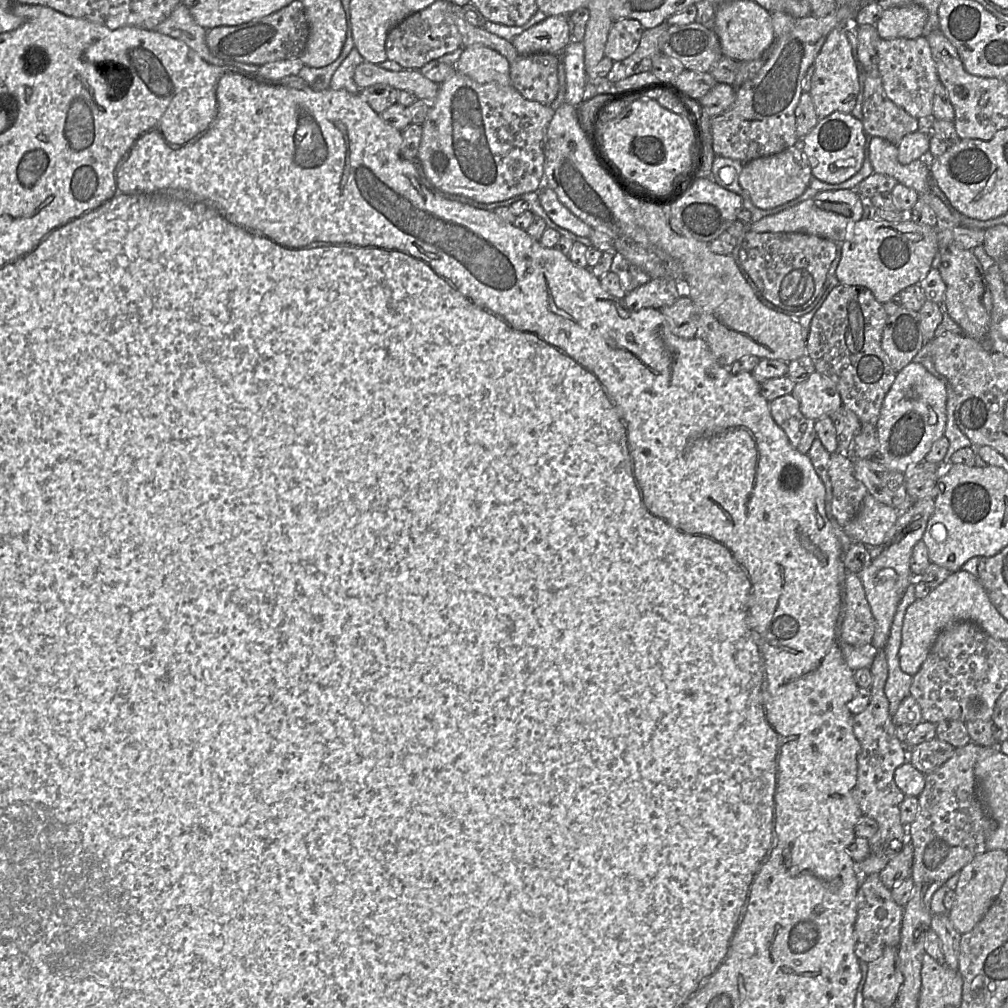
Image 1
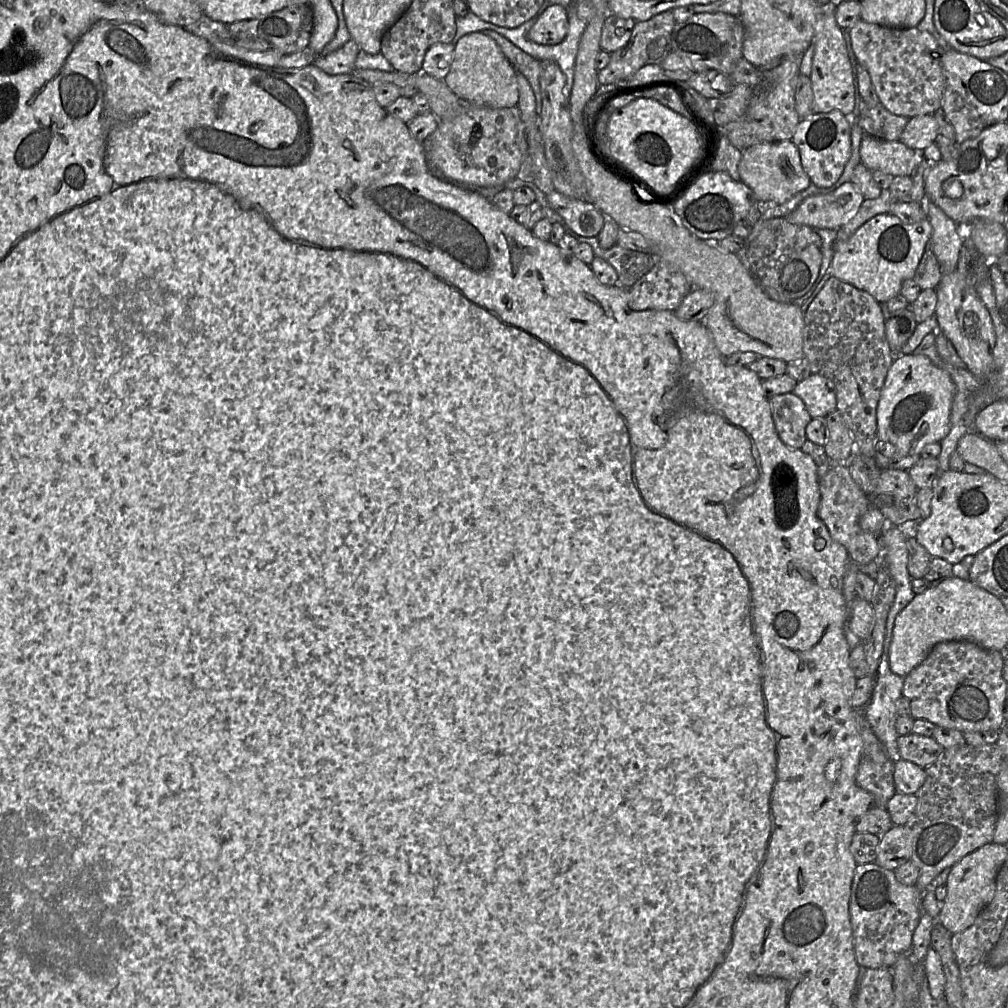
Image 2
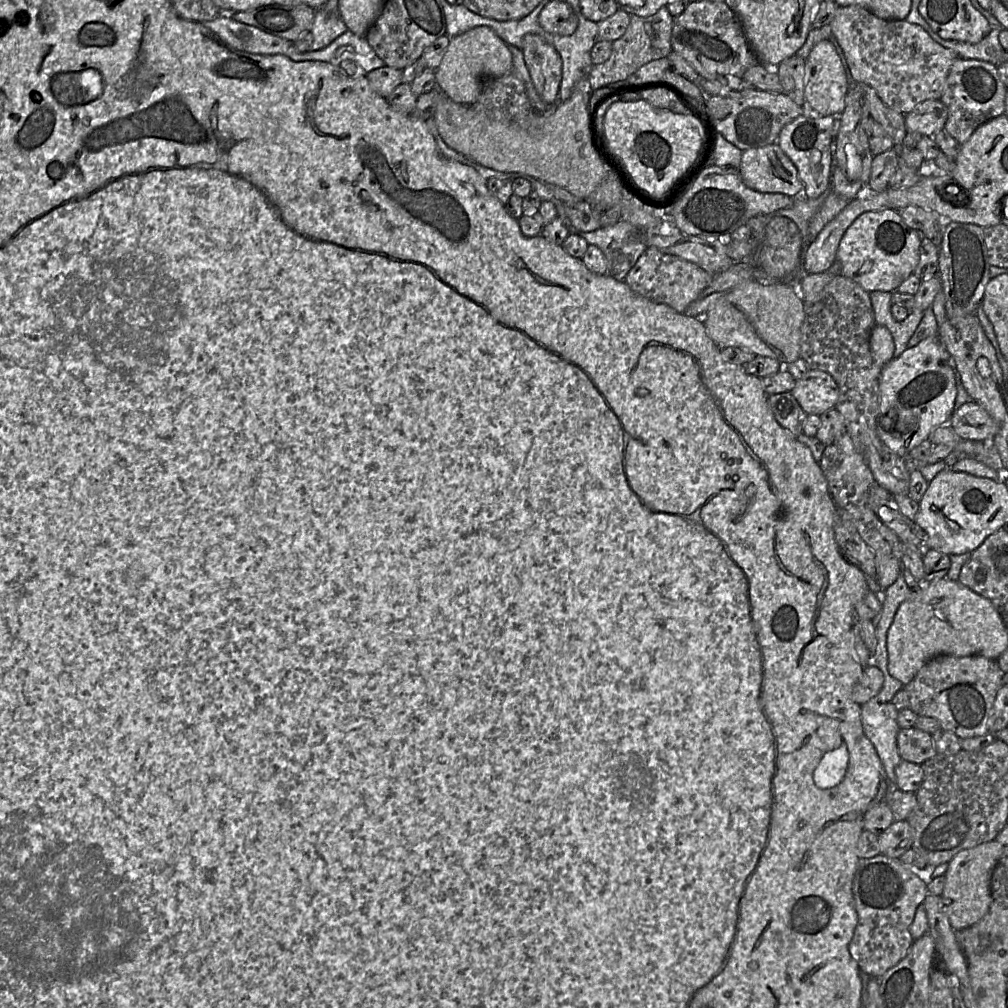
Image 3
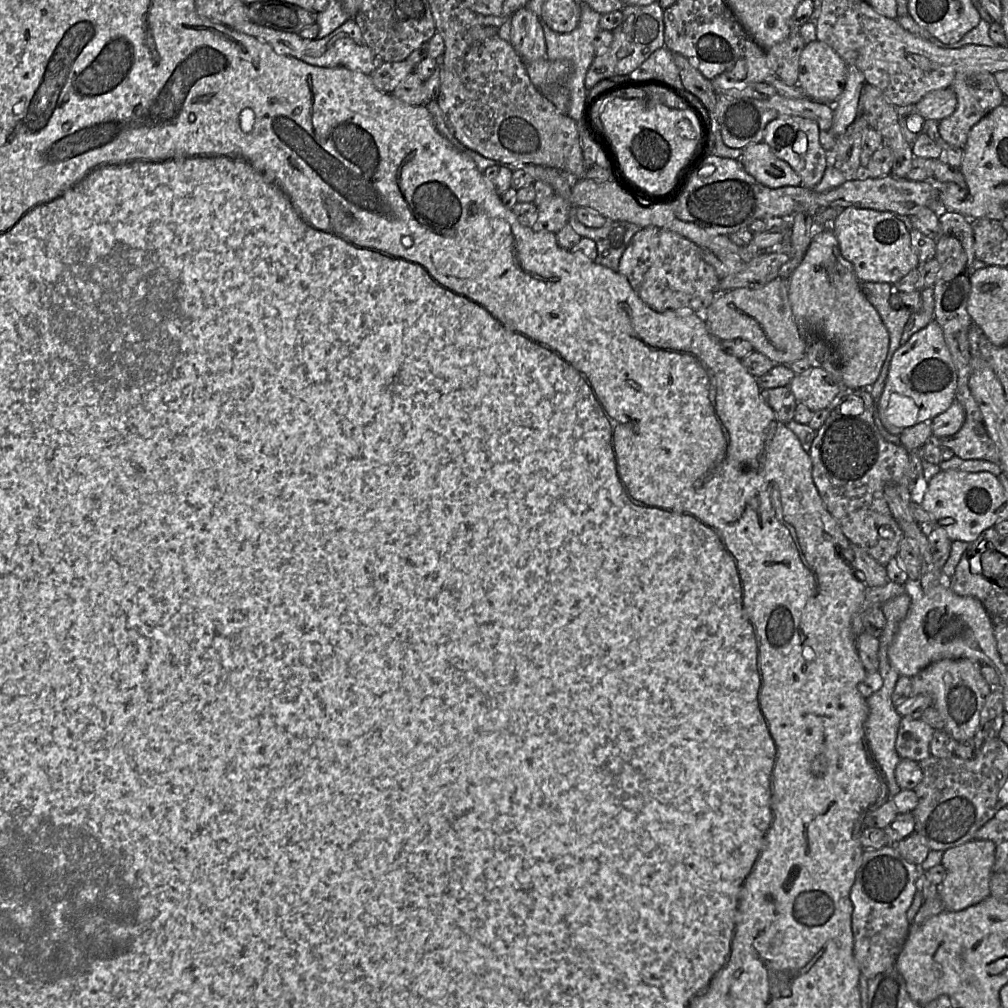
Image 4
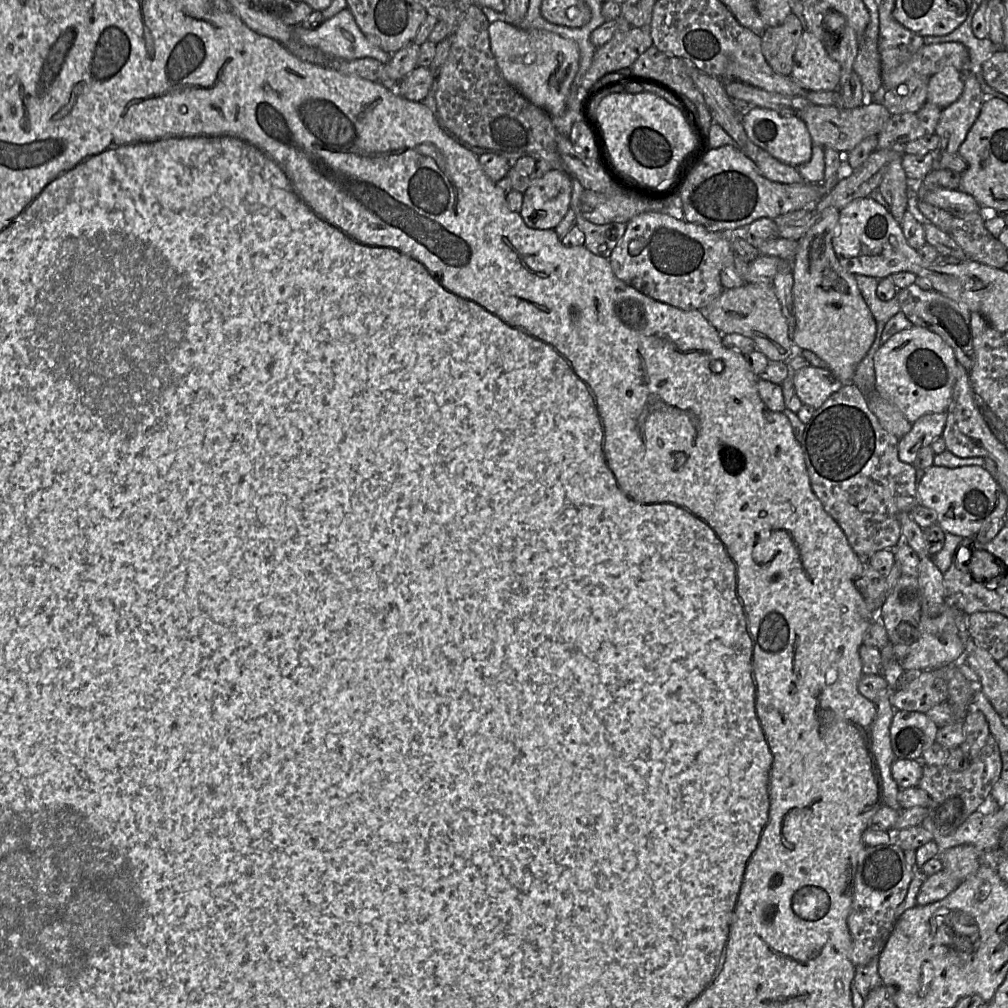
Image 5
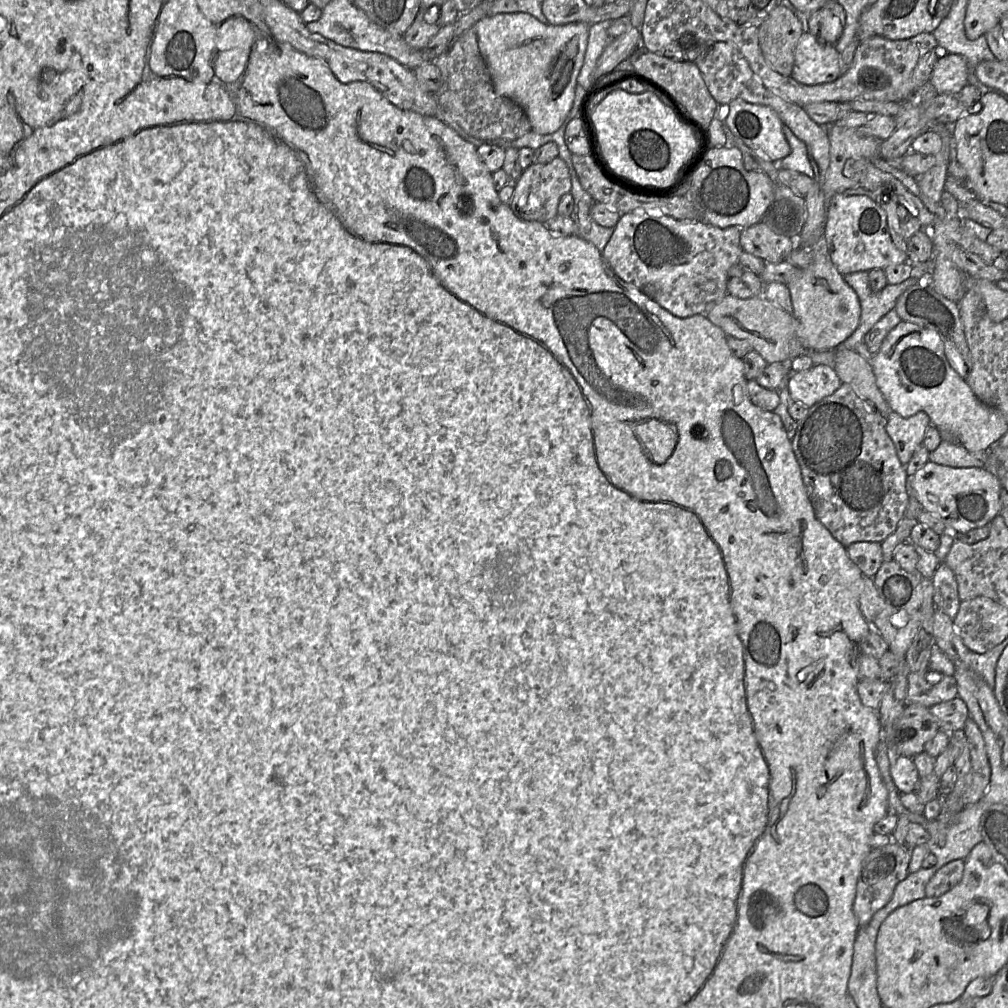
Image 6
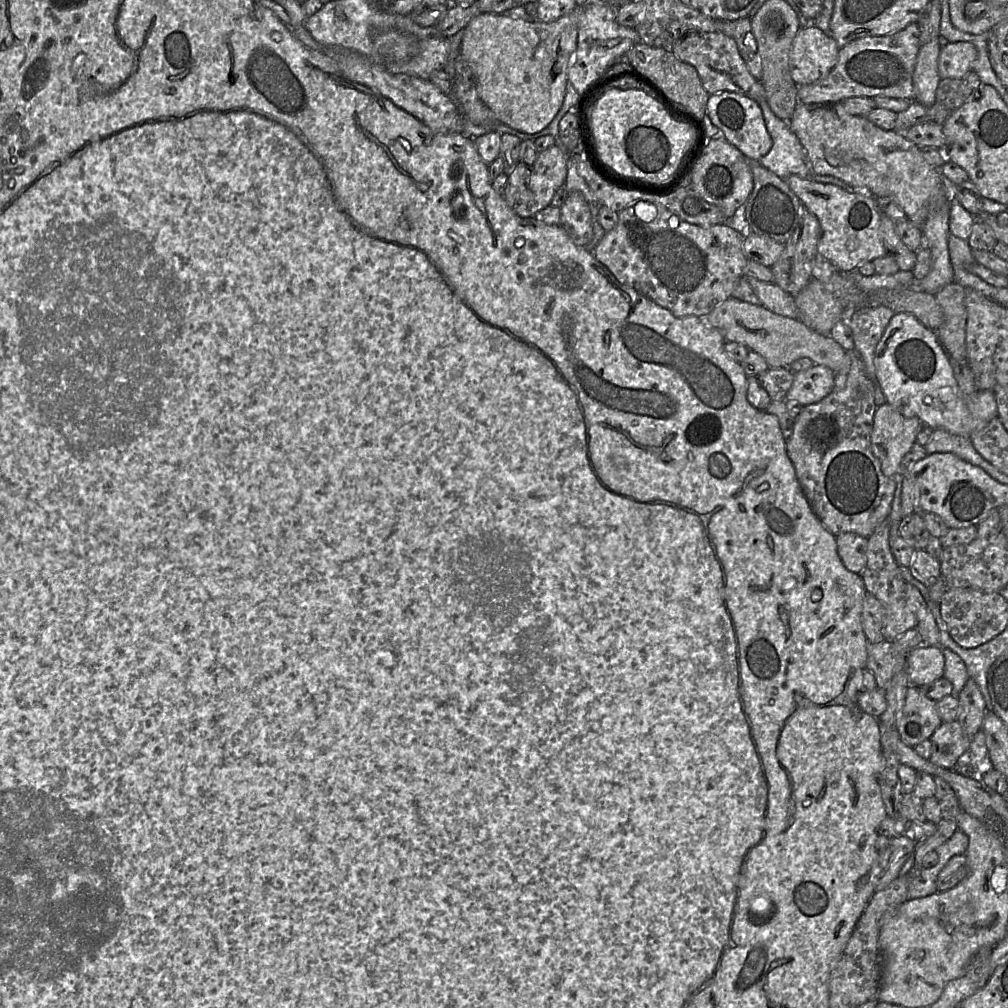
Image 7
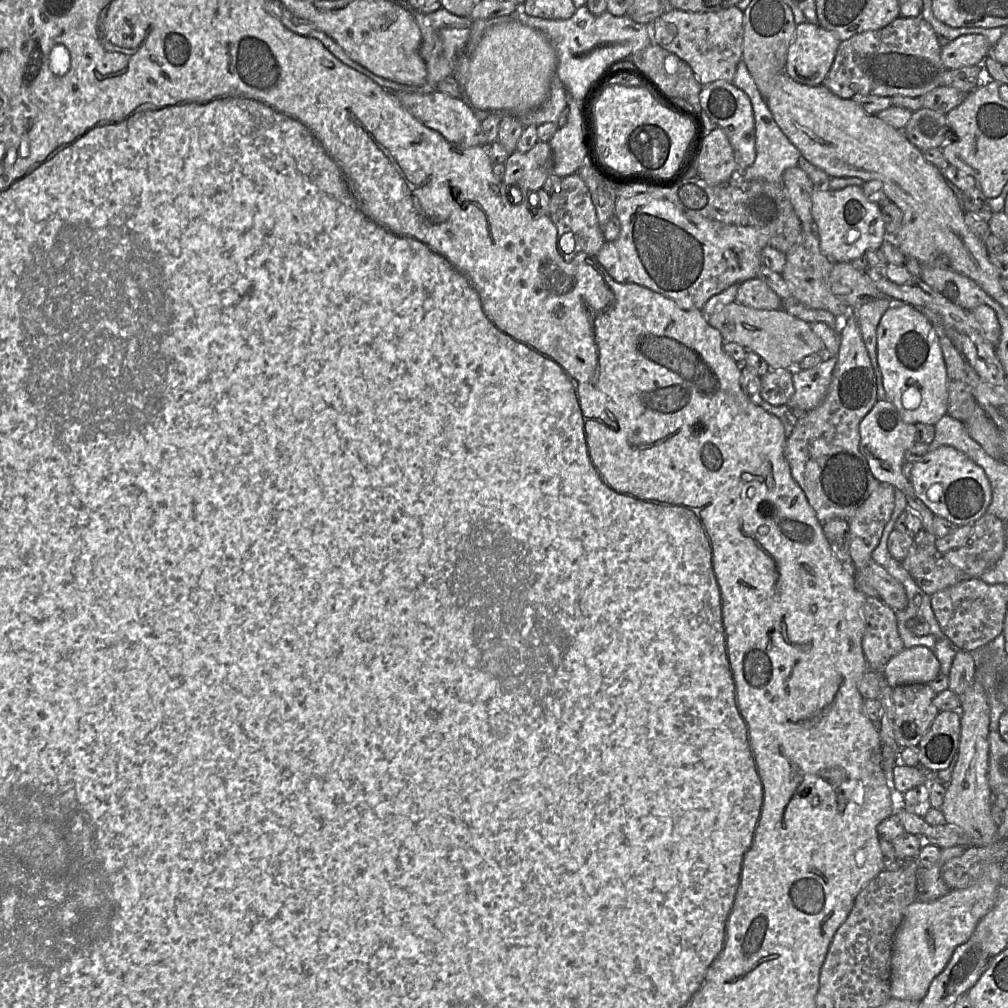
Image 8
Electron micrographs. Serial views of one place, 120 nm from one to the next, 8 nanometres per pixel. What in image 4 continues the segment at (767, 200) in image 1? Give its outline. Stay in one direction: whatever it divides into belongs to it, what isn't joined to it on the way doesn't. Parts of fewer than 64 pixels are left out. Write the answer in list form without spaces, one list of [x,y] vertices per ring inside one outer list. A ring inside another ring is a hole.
[[[765,142],[745,147],[740,162],[748,174],[766,187],[776,189],[801,185],[800,176],[787,162],[779,159]]]

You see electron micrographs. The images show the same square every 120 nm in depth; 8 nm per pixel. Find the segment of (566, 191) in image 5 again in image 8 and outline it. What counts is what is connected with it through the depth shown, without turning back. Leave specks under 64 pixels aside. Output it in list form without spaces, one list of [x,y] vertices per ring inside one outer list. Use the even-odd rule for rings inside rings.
[[[538,141],[527,153],[509,154],[504,165],[505,195],[510,203],[520,205],[532,192],[542,189],[552,173],[551,147],[548,142]]]

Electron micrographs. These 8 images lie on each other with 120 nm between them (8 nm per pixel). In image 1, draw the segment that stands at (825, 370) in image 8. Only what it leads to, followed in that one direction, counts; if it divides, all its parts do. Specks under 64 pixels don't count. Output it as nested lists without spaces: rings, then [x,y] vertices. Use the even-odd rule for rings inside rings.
[[[818,371],[797,383],[791,394],[799,401],[801,413],[814,421],[829,417],[842,405],[835,383]]]

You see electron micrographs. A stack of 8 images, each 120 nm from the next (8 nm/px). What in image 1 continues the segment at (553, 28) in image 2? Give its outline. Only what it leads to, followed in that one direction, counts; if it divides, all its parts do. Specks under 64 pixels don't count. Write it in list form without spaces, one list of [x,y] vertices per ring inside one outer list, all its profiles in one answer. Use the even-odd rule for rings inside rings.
[[[549,16],[515,37],[511,43],[519,55],[561,53],[570,43],[569,19],[567,16]]]

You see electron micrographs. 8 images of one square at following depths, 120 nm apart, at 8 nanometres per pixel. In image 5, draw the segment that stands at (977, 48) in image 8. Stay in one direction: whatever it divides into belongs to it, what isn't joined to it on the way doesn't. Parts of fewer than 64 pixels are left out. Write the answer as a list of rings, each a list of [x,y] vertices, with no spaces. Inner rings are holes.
[[[952,66],[935,73],[928,82],[926,101],[941,109],[949,107],[963,92],[964,76]]]

